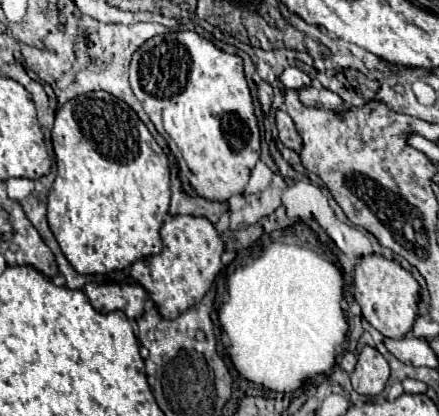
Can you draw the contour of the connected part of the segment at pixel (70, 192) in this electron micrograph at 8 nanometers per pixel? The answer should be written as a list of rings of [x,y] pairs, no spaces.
[[[103,90],[65,102],[55,114],[53,151],[57,158],[57,176],[49,190],[47,220],[63,254],[79,274],[125,270],[133,262],[163,250],[159,228],[169,210],[169,162],[163,148],[157,146],[131,106]]]

